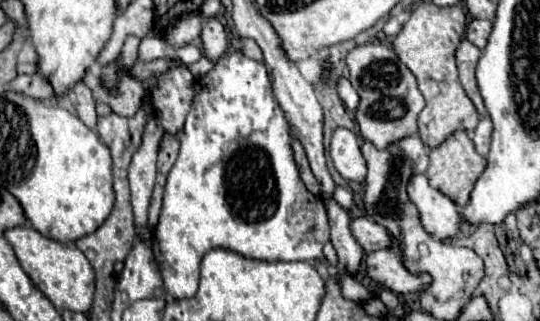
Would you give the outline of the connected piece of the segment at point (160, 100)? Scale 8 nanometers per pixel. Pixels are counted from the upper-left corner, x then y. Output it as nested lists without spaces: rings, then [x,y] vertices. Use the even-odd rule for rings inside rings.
[[[183,67],[169,69],[157,77],[157,85],[151,89],[151,97],[157,119],[165,133],[177,135],[183,129],[187,111],[191,109],[193,101],[193,83],[195,77]]]

